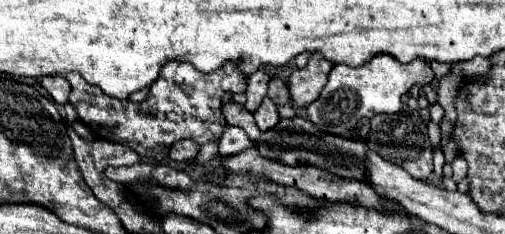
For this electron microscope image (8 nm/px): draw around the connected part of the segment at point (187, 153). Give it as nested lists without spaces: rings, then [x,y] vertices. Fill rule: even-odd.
[[[187,139],[187,141],[175,141],[171,145],[171,149],[169,149],[169,157],[173,161],[179,161],[179,163],[191,161],[197,153],[199,153],[199,145],[195,141],[191,141],[191,139]]]

